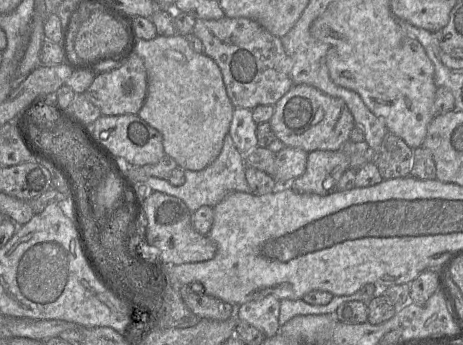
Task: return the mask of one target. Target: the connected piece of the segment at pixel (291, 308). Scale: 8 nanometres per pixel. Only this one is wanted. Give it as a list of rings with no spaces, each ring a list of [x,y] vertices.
[[[358,291],[349,296],[334,296],[327,305],[310,305],[302,299],[282,299],[280,300],[278,323],[281,327],[295,316],[334,314],[337,308],[345,302],[362,301],[367,304],[372,298],[374,297],[369,297]]]

